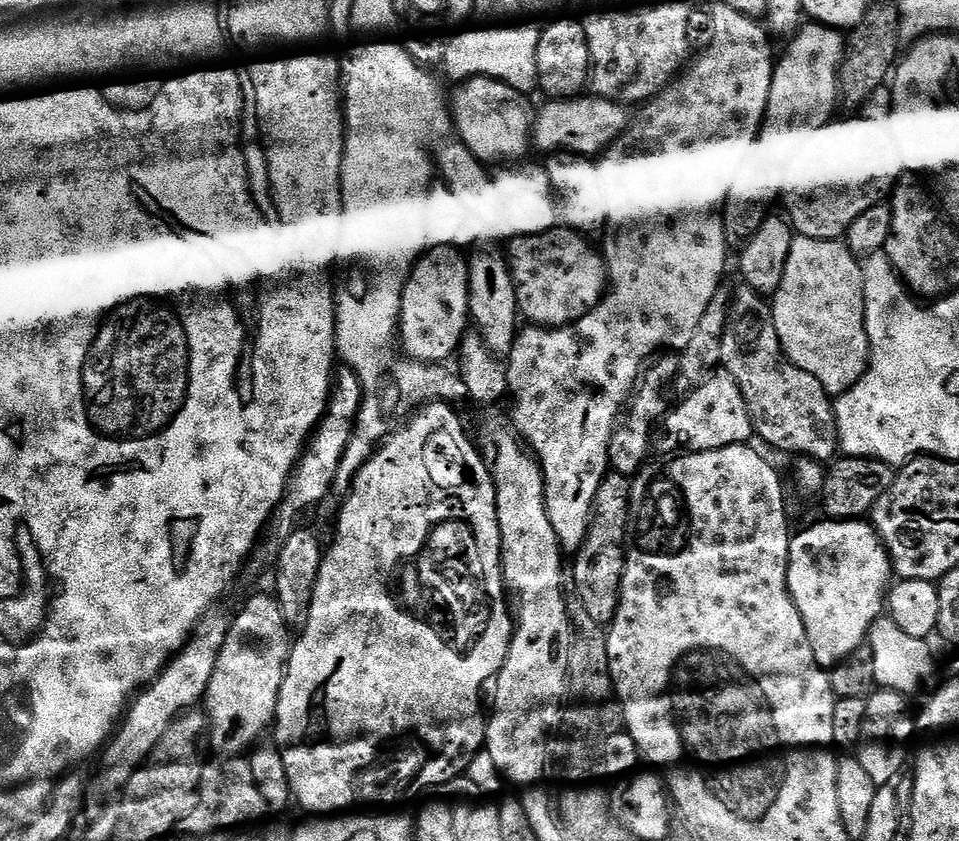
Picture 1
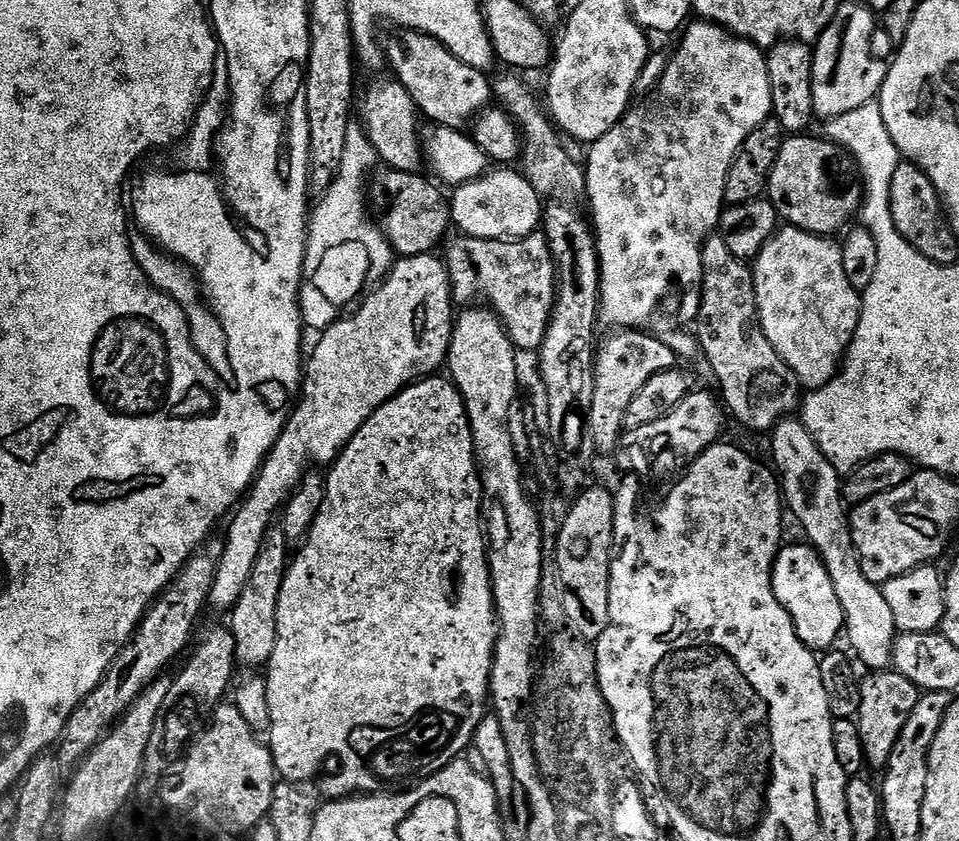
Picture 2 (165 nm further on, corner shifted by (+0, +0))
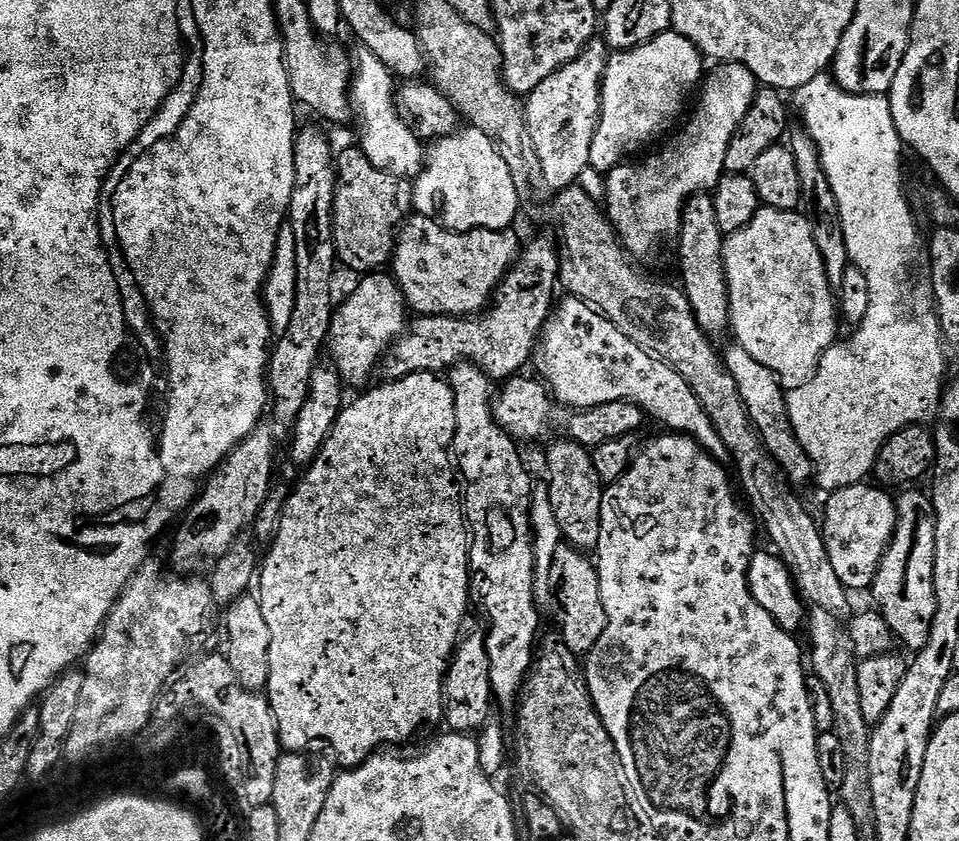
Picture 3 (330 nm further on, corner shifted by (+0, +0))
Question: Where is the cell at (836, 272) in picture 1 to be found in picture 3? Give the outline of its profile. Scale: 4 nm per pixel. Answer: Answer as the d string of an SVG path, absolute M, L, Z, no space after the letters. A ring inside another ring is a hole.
M761 207L750 226L725 239L724 269L735 343L774 373L785 393L806 386L826 350L837 343L838 308L804 215Z

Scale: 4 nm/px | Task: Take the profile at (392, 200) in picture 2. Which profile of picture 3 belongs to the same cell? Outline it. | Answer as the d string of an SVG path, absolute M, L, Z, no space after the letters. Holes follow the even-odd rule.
M352 146L336 157L334 194L334 242L336 259L352 272L376 274L392 263L396 238L404 221L413 215L413 185L405 177L378 170L364 157L359 146Z

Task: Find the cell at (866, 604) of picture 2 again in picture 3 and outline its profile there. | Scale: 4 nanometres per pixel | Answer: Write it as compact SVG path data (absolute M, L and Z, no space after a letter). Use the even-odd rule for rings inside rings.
M734 342L730 346L722 352L724 366L734 378L734 386L738 386L742 402L752 419L752 425L758 430L766 450L779 462L793 485L799 486L803 480L811 481L814 469L792 429L788 414L788 397L784 387L780 385L779 378L770 370L766 370L766 366L754 362L754 358L750 358L750 354L746 354L746 350L742 350L739 344Z

